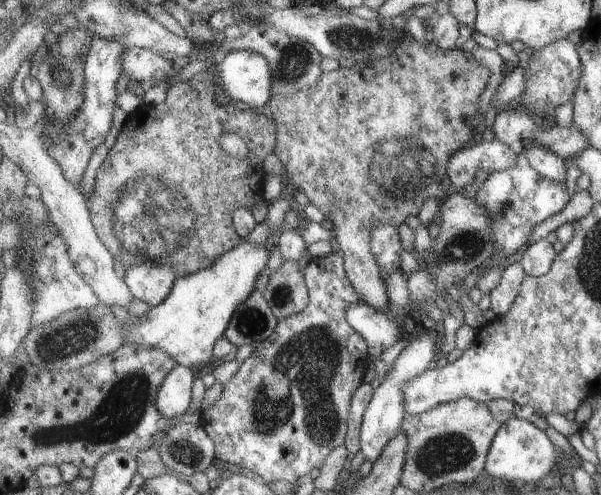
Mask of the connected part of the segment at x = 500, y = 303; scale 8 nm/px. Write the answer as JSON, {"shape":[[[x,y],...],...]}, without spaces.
{"shape":[[[521,261],[509,265],[502,277],[502,283],[490,293],[491,307],[498,316],[510,313],[510,309],[520,297],[522,284],[528,274]]]}

